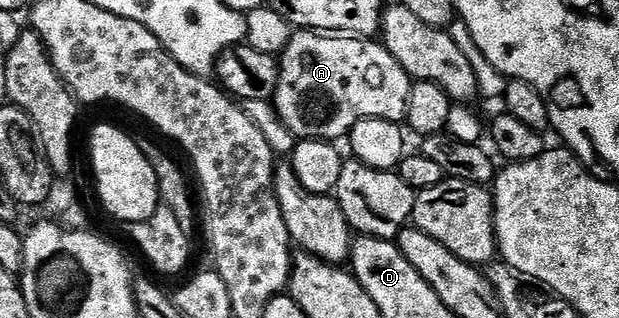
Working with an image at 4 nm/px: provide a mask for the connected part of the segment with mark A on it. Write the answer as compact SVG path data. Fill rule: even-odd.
M295 30L278 61L275 112L299 140L339 142L359 120L381 118L399 122L406 117L413 81L397 58L374 39Z

